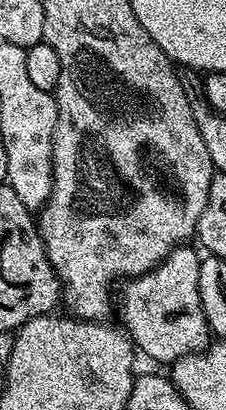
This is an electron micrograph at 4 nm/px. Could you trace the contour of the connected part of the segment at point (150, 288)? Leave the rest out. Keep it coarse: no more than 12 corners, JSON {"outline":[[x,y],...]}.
{"outline":[[201,255],[126,280],[122,326],[164,365],[209,343]]}

